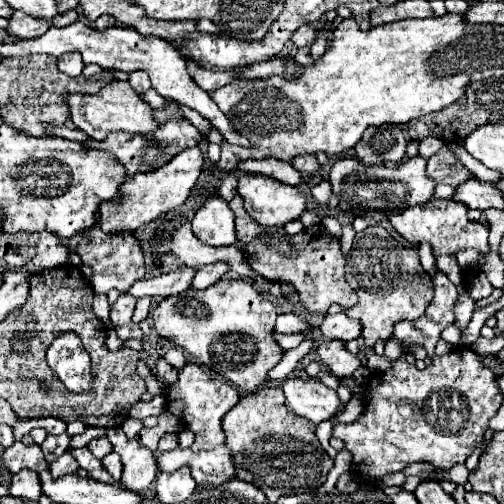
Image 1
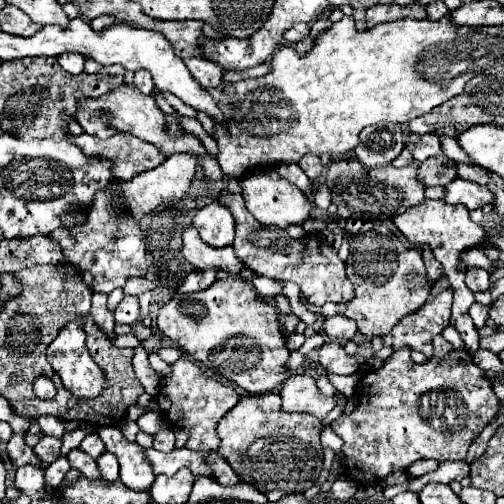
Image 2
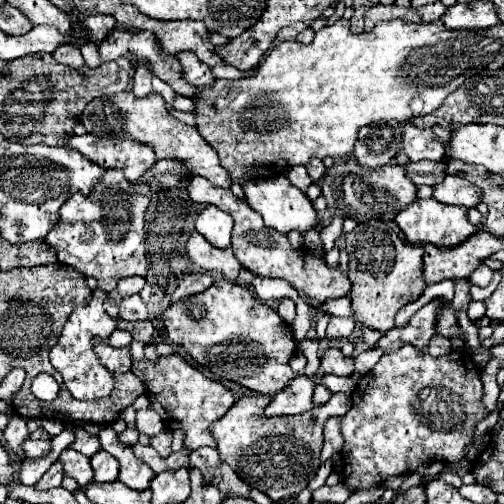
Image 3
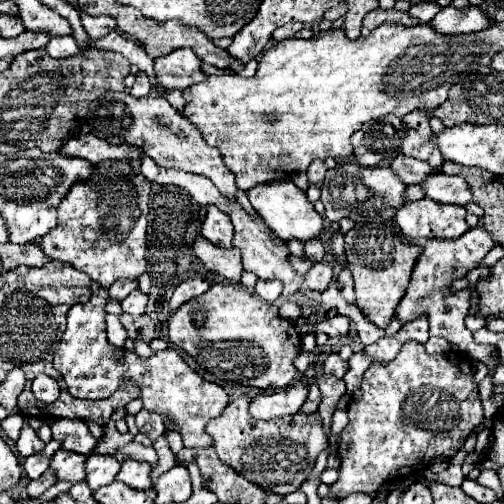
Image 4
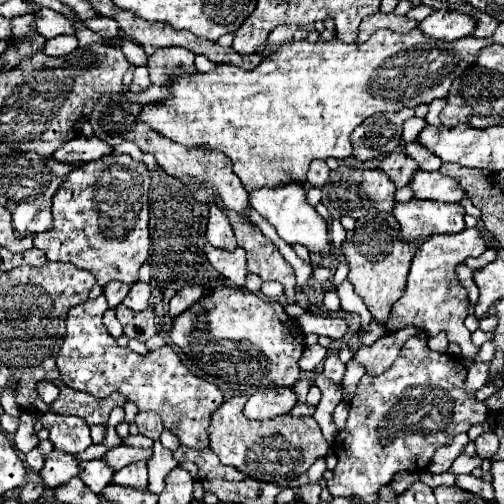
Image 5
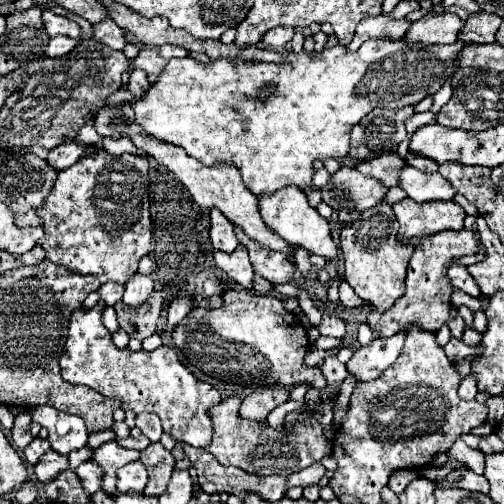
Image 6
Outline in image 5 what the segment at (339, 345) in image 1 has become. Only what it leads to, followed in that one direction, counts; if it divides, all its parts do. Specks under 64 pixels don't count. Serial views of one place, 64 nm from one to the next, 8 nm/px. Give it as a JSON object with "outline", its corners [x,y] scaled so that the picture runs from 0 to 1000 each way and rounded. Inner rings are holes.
{"outline":[[[667,702],[651,706],[651,710],[643,714],[643,722],[639,722],[639,742],[643,742],[651,754],[667,758],[667,762],[679,762],[683,734],[687,734],[687,726],[671,714],[671,706],[667,706]]]}

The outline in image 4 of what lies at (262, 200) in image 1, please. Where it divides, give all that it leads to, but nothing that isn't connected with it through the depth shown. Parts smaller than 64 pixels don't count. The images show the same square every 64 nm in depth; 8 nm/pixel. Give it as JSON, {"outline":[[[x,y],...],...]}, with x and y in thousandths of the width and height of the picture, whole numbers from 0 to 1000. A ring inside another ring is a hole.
{"outline":[[[579,357],[516,365],[508,373],[496,373],[488,385],[492,385],[492,397],[504,409],[504,417],[520,429],[528,448],[556,468],[556,476],[563,476],[563,480],[595,476],[607,484],[619,472],[635,472],[635,464],[643,456],[643,437],[623,417],[623,409],[611,401],[607,381],[595,377]]]}

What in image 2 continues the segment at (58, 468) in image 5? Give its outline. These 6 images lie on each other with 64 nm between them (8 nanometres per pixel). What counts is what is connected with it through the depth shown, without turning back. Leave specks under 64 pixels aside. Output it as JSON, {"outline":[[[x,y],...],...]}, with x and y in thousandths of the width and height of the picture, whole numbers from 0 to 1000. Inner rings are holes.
{"outline":[[[139,893],[135,901],[131,901],[131,909],[135,909],[135,917],[139,917],[139,925],[147,929],[147,933],[155,933],[167,948],[179,948],[179,952],[190,952],[190,948],[198,948],[198,937],[194,937],[194,929],[190,929],[190,917],[175,905],[175,901],[167,901],[163,893]]]}

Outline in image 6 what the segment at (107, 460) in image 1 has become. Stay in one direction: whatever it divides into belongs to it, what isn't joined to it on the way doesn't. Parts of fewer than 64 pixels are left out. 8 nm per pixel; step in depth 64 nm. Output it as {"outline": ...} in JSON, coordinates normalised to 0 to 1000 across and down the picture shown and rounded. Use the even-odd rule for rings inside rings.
{"outline":[[[163,917],[147,937],[155,940],[155,948],[175,980],[187,980],[198,972],[198,929],[190,929],[190,921]]]}

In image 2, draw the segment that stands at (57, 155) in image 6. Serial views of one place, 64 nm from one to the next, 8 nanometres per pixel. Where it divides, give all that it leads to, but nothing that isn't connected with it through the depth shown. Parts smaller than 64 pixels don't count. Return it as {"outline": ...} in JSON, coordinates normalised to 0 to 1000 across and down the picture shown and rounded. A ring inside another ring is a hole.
{"outline":[[[234,264],[222,274],[198,278],[179,266],[147,270],[143,282],[179,313],[202,313],[222,321],[222,341],[238,357],[258,357],[262,349],[310,333],[325,310],[302,294],[302,286],[282,286],[278,274],[258,264]]]}

